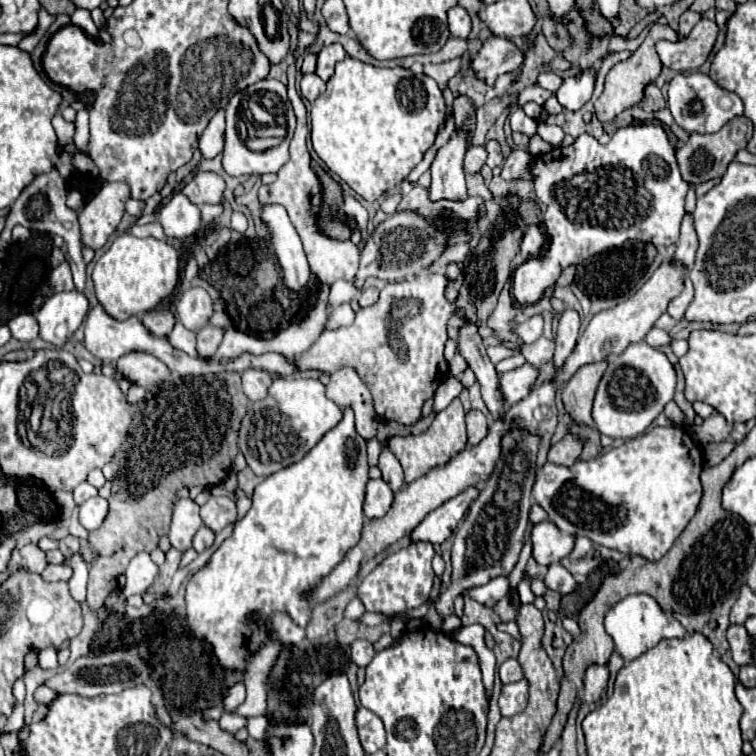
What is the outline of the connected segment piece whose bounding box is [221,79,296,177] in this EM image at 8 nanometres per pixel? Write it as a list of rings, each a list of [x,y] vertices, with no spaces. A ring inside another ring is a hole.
[[[272,79],[266,82],[266,91],[275,92],[281,99],[283,99],[283,105],[285,105],[285,119],[287,119],[287,137],[277,145],[277,147],[271,147],[267,151],[249,151],[245,141],[239,137],[239,129],[237,129],[237,103],[229,103],[225,107],[227,111],[227,129],[225,129],[225,147],[223,147],[223,169],[225,173],[233,175],[233,177],[239,177],[239,175],[253,175],[253,173],[277,173],[287,161],[289,161],[289,141],[291,141],[291,135],[293,135],[293,129],[296,128],[296,119],[294,113],[291,113],[291,105],[289,105],[289,99],[287,97],[287,87],[278,80]]]

